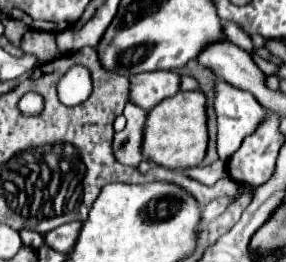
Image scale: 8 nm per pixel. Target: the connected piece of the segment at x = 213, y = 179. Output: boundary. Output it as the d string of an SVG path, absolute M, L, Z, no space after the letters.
M216 160L214 164L210 166L196 166L196 168L190 168L190 170L184 170L184 174L192 180L198 180L200 184L208 184L208 186L214 186L220 178L226 178L228 172L226 172L226 164Z

